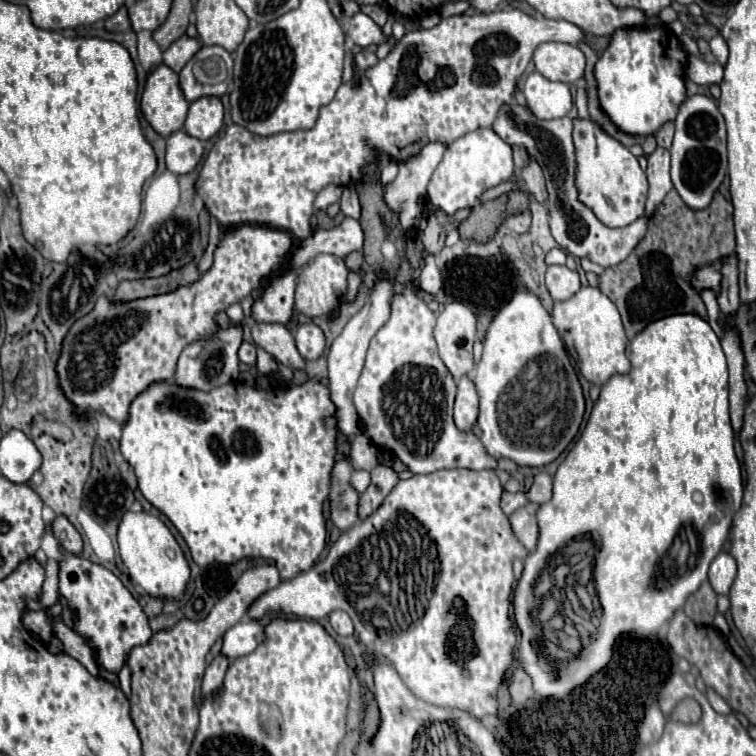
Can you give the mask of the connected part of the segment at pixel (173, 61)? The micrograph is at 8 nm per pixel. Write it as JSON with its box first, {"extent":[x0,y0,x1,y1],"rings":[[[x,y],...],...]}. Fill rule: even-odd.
{"extent":[163,36,201,72],"rings":[[[181,36],[179,40],[175,40],[165,52],[163,52],[163,62],[175,70],[175,72],[181,72],[181,68],[197,54],[197,50],[201,48],[201,42],[197,38],[191,38],[191,36]]]}

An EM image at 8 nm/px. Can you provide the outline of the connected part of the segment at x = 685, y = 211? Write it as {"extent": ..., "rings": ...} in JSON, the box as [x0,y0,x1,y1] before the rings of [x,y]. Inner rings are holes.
{"extent":[599,188,735,338],"rings":[[[673,188],[649,218],[649,230],[637,248],[617,266],[605,268],[599,276],[599,290],[621,312],[627,338],[641,332],[649,322],[669,314],[695,312],[707,318],[707,310],[699,294],[689,286],[689,278],[697,266],[709,264],[721,256],[735,252],[733,206],[719,192],[705,210],[691,210]]]}

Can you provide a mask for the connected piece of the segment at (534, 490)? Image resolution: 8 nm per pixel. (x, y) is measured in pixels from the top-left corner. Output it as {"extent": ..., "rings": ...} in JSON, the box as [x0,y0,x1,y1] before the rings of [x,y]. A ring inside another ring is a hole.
{"extent":[527,472,553,504],"rings":[[[545,472],[537,474],[535,480],[533,480],[531,490],[527,492],[527,498],[529,498],[531,502],[545,504],[545,502],[551,500],[551,496],[553,496],[553,478],[551,478],[549,474],[545,474]]]}

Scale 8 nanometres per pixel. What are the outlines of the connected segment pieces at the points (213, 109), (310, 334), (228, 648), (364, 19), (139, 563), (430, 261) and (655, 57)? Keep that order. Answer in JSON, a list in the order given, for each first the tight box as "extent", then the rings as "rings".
[{"extent":[185,96,223,140],"rings":[[[205,96],[189,104],[185,132],[199,140],[209,140],[223,126],[223,104],[217,96]]]},{"extent":[295,324,325,360],"rings":[[[301,324],[295,332],[295,344],[305,360],[317,360],[325,350],[325,336],[315,324]]]},{"extent":[221,620,265,660],"rings":[[[241,620],[225,632],[221,652],[229,660],[235,660],[253,652],[261,642],[265,642],[265,628],[253,620]]]},{"extent":[347,12,387,48],"rings":[[[359,12],[359,14],[355,14],[355,16],[351,18],[347,36],[349,36],[357,46],[361,46],[361,48],[367,48],[367,46],[371,46],[371,44],[377,44],[377,46],[379,46],[381,42],[387,40],[387,38],[383,36],[381,28],[379,28],[369,16],[365,16],[363,12]]]},{"extent":[117,512,189,598],"rings":[[[125,512],[117,532],[119,554],[129,570],[129,578],[147,594],[157,598],[181,598],[189,582],[189,564],[171,530],[153,514]]]},{"extent":[419,256,443,294],"rings":[[[425,256],[423,260],[423,268],[421,268],[421,276],[419,276],[419,286],[421,290],[425,290],[427,294],[437,294],[439,288],[443,286],[441,282],[441,274],[435,266],[435,258],[433,256]]]},{"extent":[593,26,687,134],"rings":[[[667,26],[617,28],[593,70],[601,110],[625,134],[655,134],[665,122],[675,120],[677,108],[687,100],[685,66],[687,52]]]}]

